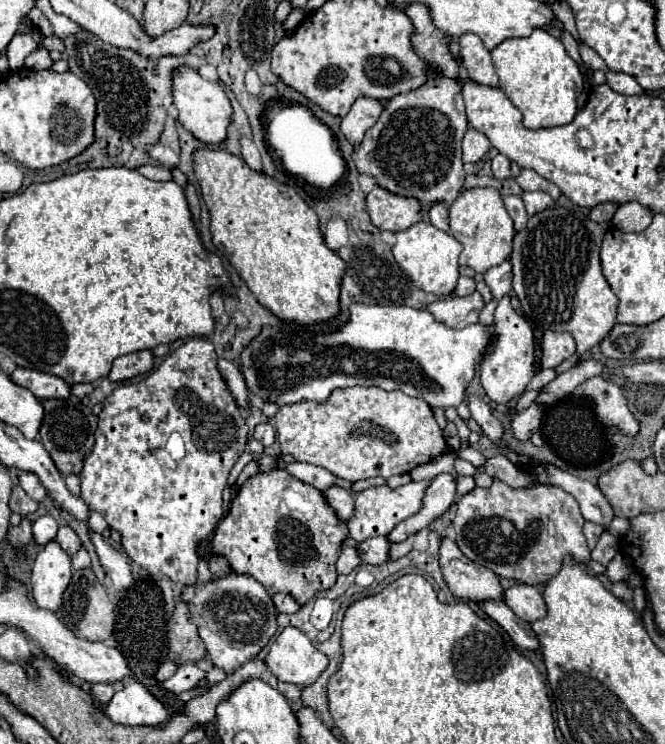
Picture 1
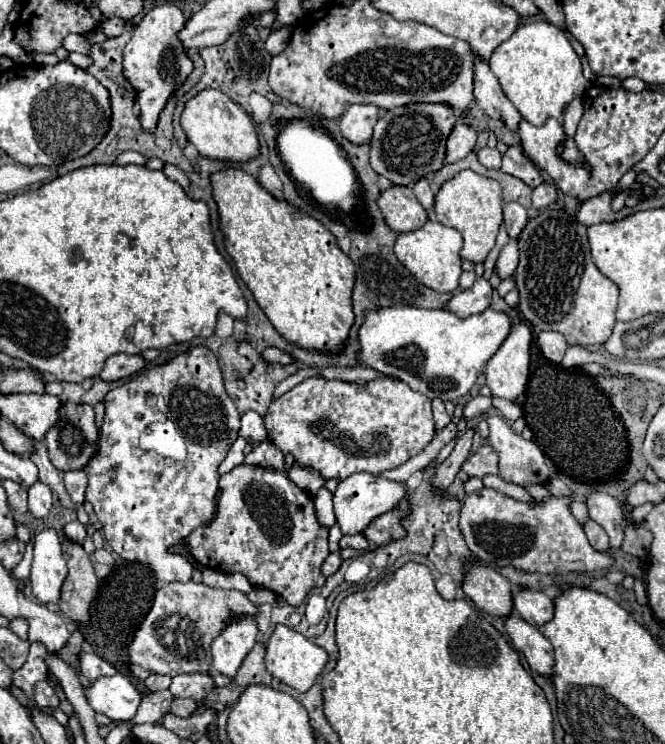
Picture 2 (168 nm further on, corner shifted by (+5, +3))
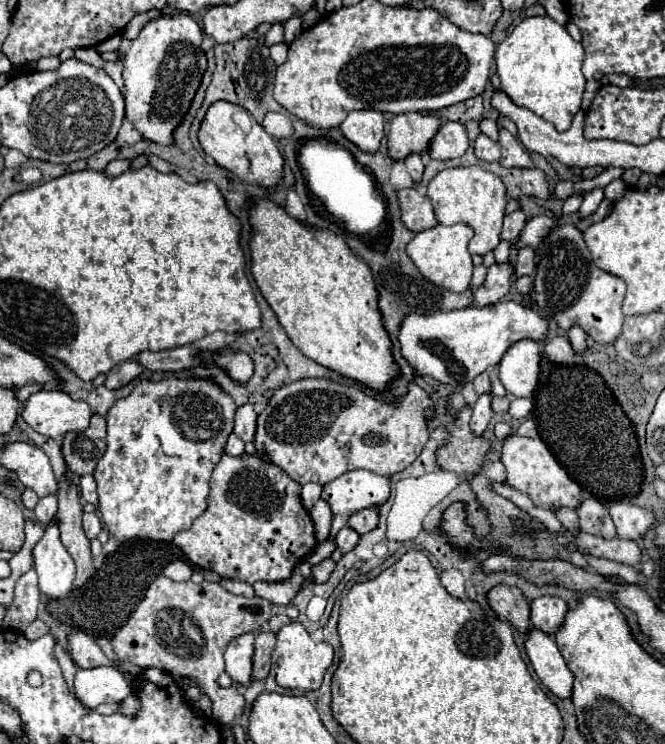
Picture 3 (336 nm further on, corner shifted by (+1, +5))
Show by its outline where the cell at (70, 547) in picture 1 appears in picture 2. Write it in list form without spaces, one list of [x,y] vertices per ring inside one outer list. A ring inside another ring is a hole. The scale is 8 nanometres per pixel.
[[[72,521],[64,527],[64,535],[68,535],[72,541],[82,545],[84,539],[86,539],[86,525],[82,525],[80,521]]]

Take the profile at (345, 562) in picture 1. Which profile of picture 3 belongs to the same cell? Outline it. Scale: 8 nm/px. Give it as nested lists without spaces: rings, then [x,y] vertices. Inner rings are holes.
[[[330,557],[324,559],[322,563],[318,563],[318,565],[312,567],[312,579],[314,579],[316,583],[326,583],[334,567],[336,567],[336,561],[332,561]]]

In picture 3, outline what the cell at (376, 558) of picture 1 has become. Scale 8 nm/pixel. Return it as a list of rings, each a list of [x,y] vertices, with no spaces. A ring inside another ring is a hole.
[[[350,527],[340,529],[340,533],[336,535],[336,545],[338,545],[338,549],[340,549],[342,553],[352,551],[358,541],[360,541],[360,535],[358,535],[354,529],[350,529]]]

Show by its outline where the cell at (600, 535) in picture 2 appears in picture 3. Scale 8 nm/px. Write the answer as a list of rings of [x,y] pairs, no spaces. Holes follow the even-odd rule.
[[[594,497],[582,499],[580,505],[576,507],[578,519],[580,519],[580,529],[590,533],[590,535],[598,535],[604,539],[612,539],[616,537],[616,529],[612,525],[612,519],[608,517],[606,507],[596,501]]]

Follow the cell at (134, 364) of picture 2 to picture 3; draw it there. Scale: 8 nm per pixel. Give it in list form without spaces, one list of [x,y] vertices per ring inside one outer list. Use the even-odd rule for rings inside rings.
[[[128,359],[128,361],[122,361],[118,365],[114,365],[108,373],[106,373],[106,387],[108,389],[118,389],[126,383],[130,383],[134,377],[138,377],[140,373],[144,371],[144,367],[136,361],[136,359]]]

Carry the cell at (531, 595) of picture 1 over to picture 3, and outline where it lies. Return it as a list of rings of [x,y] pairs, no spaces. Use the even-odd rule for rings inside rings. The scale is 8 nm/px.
[[[544,595],[530,603],[530,621],[536,629],[552,635],[564,621],[564,615],[568,611],[566,601],[560,597]]]

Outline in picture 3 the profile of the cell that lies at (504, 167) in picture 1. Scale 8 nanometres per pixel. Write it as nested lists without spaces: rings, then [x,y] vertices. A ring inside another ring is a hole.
[[[480,133],[476,143],[474,143],[474,153],[482,161],[498,161],[500,159],[500,145],[496,141],[492,141],[490,137]]]

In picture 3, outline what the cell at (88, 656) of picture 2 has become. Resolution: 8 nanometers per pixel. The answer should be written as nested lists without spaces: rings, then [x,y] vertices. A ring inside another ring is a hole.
[[[76,631],[74,635],[68,637],[68,643],[70,643],[70,651],[78,667],[92,669],[100,665],[112,665],[112,661],[104,655],[104,651],[96,645],[96,641],[88,637],[86,633]]]

